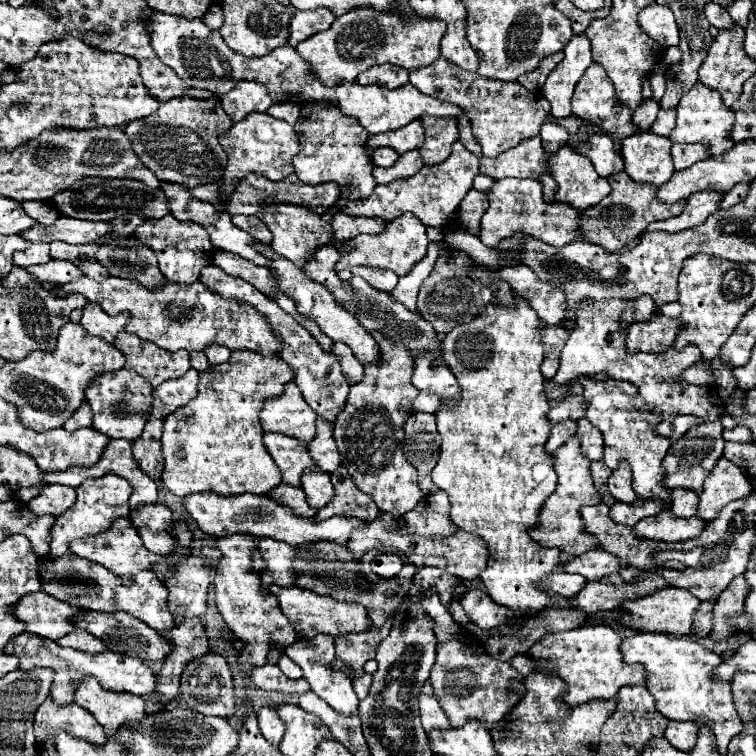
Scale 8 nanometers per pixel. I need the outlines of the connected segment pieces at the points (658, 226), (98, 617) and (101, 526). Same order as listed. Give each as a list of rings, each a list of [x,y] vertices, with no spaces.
[[[702,191],[686,199],[686,207],[680,215],[670,217],[666,221],[654,221],[646,227],[646,231],[668,231],[678,233],[690,227],[696,227],[706,221],[708,215],[712,215],[718,209],[722,195],[718,191]]]
[[[88,611],[84,615],[78,615],[76,623],[80,623],[80,627],[86,629],[88,633],[104,639],[110,651],[120,651],[124,655],[136,655],[138,659],[144,659],[144,661],[162,661],[174,651],[174,645],[168,639],[164,639],[158,631],[152,631],[148,625],[140,623],[136,617],[122,613],[122,611],[116,611],[116,613]]]
[[[104,475],[104,479],[84,481],[78,487],[76,503],[64,515],[58,515],[56,523],[50,529],[52,541],[50,541],[50,553],[46,555],[46,559],[56,559],[60,555],[72,555],[70,545],[68,545],[72,539],[88,539],[88,537],[102,535],[120,517],[130,517],[130,509],[128,509],[130,493],[132,493],[132,487],[128,487],[128,483],[116,475]]]

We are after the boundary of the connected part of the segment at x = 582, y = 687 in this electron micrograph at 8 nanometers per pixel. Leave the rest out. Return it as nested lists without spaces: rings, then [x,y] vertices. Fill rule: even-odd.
[[[606,623],[584,625],[572,631],[546,633],[528,653],[534,659],[548,659],[552,667],[540,667],[538,663],[536,669],[544,673],[550,673],[550,671],[558,673],[558,677],[562,677],[568,683],[568,689],[564,693],[566,703],[580,705],[590,699],[612,699],[626,685],[646,683],[644,665],[640,667],[640,663],[624,663],[620,653],[622,639],[624,639],[622,631]]]

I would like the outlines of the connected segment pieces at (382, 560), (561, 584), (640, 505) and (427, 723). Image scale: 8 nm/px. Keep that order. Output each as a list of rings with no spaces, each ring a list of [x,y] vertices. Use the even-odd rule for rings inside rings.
[[[382,553],[382,555],[376,555],[374,561],[372,561],[372,571],[380,577],[394,577],[400,573],[400,557],[396,557],[394,553]]]
[[[556,571],[548,577],[548,583],[544,583],[544,587],[548,587],[548,591],[554,591],[562,597],[576,597],[580,593],[580,589],[586,585],[586,577],[578,575],[578,573],[568,573],[568,571]]]
[[[636,499],[632,503],[624,503],[624,501],[616,501],[610,507],[612,519],[616,523],[634,527],[640,519],[650,517],[650,515],[658,515],[660,511],[664,511],[664,503],[660,499]]]
[[[426,683],[422,687],[422,693],[420,693],[420,719],[422,719],[422,725],[424,725],[426,733],[430,733],[434,729],[444,731],[444,729],[450,727],[448,717],[442,711],[438,699],[434,697],[434,691],[432,691],[430,683]]]

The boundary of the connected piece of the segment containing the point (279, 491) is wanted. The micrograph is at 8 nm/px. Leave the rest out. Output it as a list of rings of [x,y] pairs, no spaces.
[[[280,483],[276,489],[270,491],[270,497],[280,505],[290,507],[290,511],[302,519],[310,519],[312,515],[316,515],[316,511],[308,507],[306,495],[300,487],[288,487],[286,483]]]

